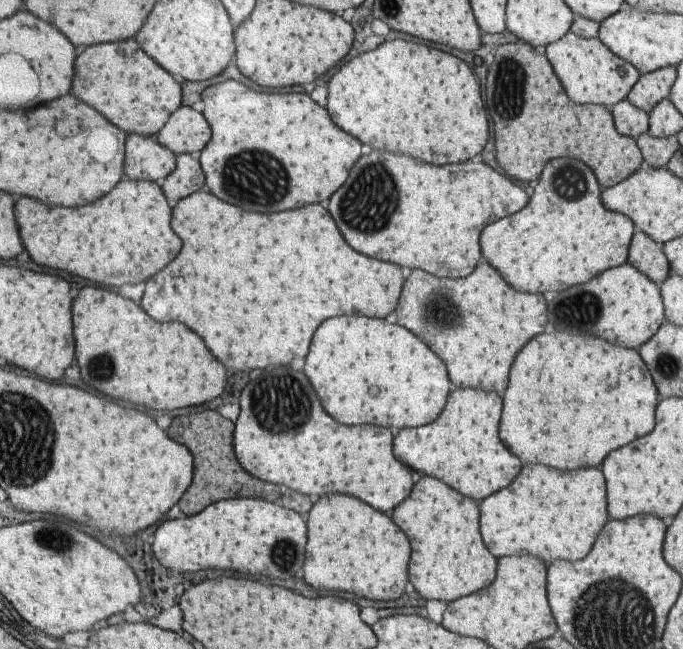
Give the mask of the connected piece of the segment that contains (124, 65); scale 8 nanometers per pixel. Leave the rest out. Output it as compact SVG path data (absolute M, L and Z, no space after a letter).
M136 40L95 44L79 49L74 62L71 93L94 110L102 110L110 122L118 122L126 134L156 136L182 105L182 85L174 74L158 66Z

